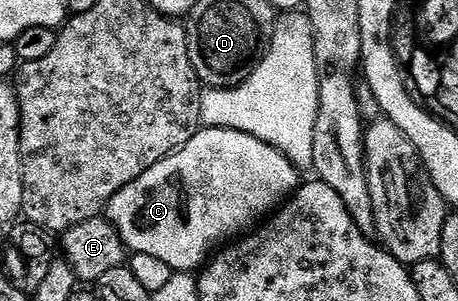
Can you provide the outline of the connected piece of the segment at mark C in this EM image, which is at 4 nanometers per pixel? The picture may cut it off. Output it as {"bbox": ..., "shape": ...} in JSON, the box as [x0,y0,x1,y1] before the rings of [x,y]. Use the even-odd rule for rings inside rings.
{"bbox":[104,128,300,272],"shape":[[[202,128],[199,129],[197,134],[192,136],[192,140],[188,140],[188,144],[184,144],[179,150],[175,150],[174,153],[168,155],[164,160],[152,164],[152,168],[148,168],[148,172],[144,172],[144,176],[132,180],[132,184],[124,184],[124,188],[120,188],[120,192],[116,192],[116,196],[110,198],[104,214],[108,221],[114,225],[116,232],[120,232],[120,236],[126,241],[127,251],[135,254],[144,253],[145,255],[156,256],[157,259],[164,260],[173,272],[194,272],[215,253],[216,248],[221,247],[223,243],[233,239],[235,236],[245,235],[251,227],[261,223],[267,215],[277,211],[278,207],[298,189],[299,185],[300,171],[298,167],[293,166],[277,148],[268,145],[264,140],[260,140],[256,136],[245,134],[239,130]]]}

